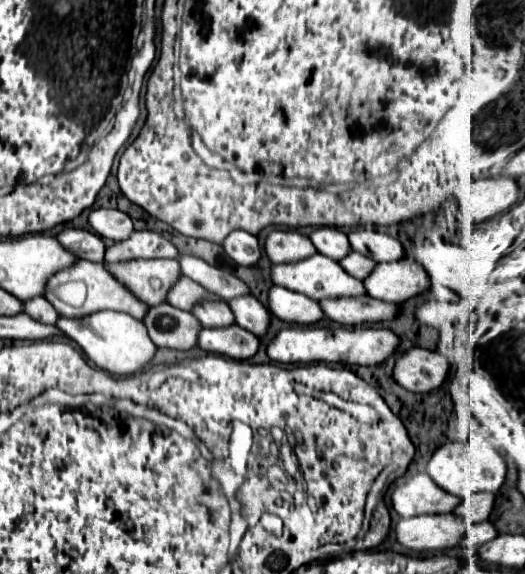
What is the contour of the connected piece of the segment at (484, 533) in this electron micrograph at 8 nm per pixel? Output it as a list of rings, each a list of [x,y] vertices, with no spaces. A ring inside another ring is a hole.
[[[484,521],[484,523],[472,525],[462,543],[464,543],[466,547],[468,547],[468,545],[480,545],[480,543],[486,543],[488,539],[494,539],[496,535],[498,535],[496,527],[494,527],[490,521]]]

